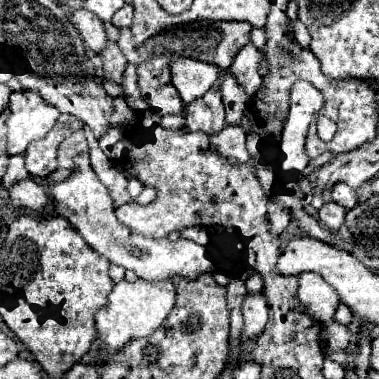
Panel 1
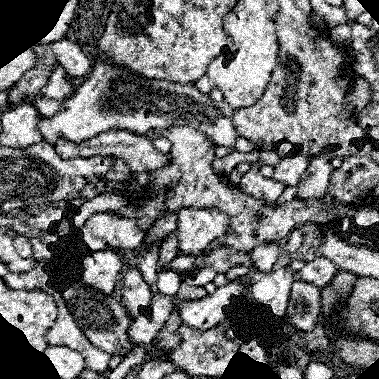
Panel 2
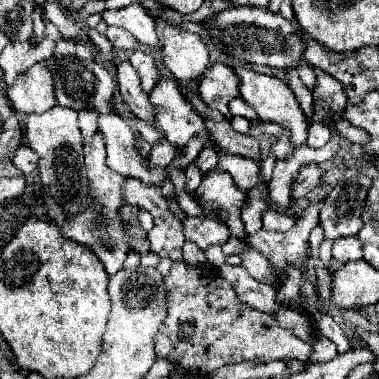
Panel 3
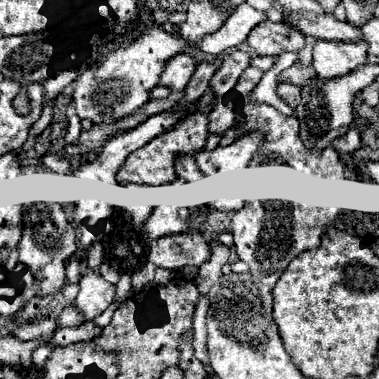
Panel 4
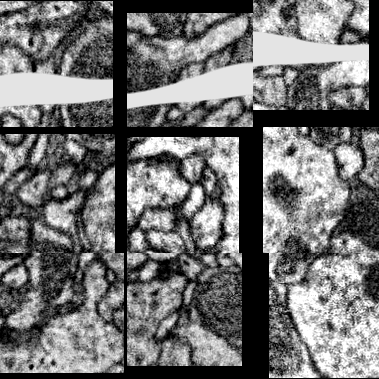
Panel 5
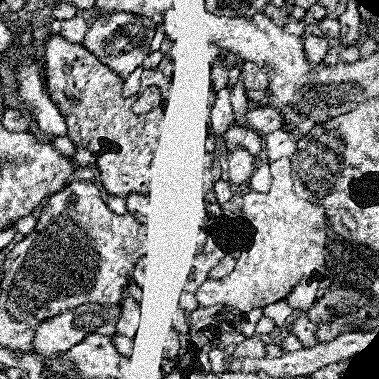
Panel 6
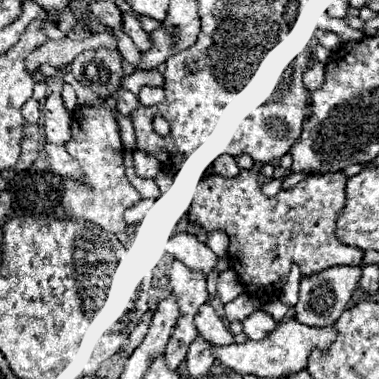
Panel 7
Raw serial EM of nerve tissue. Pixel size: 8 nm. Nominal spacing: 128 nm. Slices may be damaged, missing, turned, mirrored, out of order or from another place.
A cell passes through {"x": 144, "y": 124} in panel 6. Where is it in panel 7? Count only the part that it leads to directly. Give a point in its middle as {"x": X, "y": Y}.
{"x": 301, "y": 221}

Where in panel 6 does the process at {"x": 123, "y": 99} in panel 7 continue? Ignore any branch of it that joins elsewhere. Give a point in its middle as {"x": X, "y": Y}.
{"x": 223, "y": 267}

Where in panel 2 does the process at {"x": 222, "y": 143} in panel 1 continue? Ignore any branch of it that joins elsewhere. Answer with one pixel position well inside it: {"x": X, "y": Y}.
{"x": 197, "y": 229}

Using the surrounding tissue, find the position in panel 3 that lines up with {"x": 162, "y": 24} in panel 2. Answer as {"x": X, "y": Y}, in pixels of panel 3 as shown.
{"x": 48, "y": 280}

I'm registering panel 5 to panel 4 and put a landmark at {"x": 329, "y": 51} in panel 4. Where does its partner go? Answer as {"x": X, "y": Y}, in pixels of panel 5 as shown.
{"x": 316, "y": 32}

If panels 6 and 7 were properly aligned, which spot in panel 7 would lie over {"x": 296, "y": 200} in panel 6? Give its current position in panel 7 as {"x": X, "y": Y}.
{"x": 99, "y": 222}

